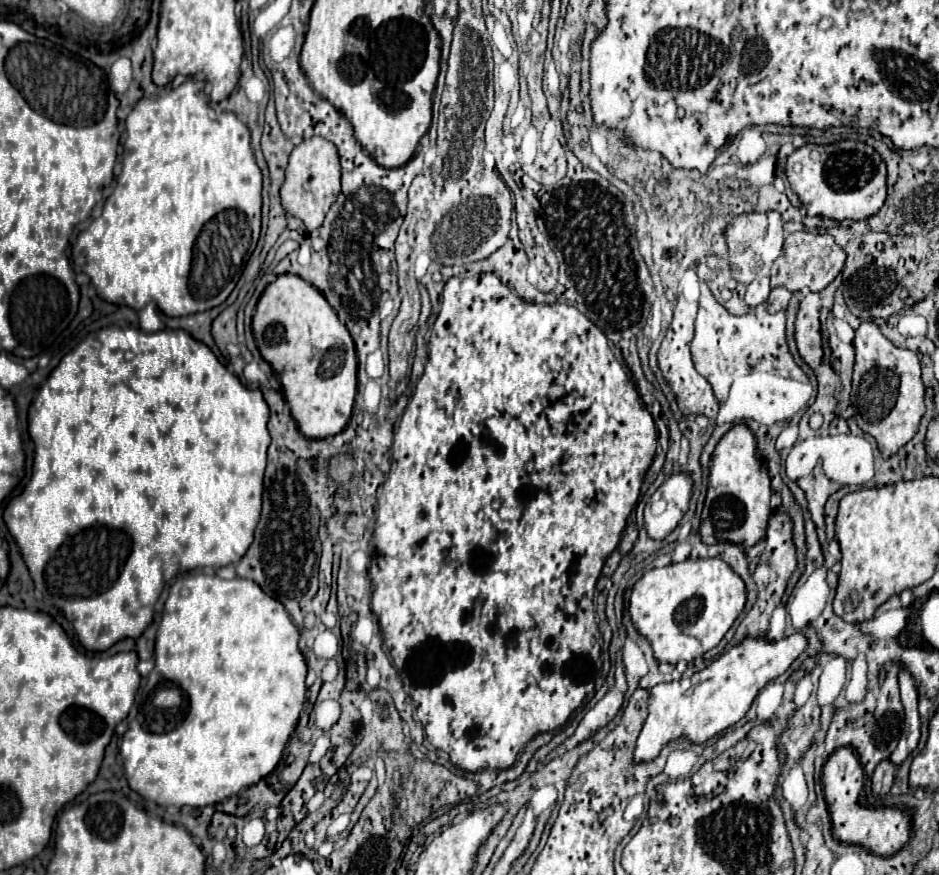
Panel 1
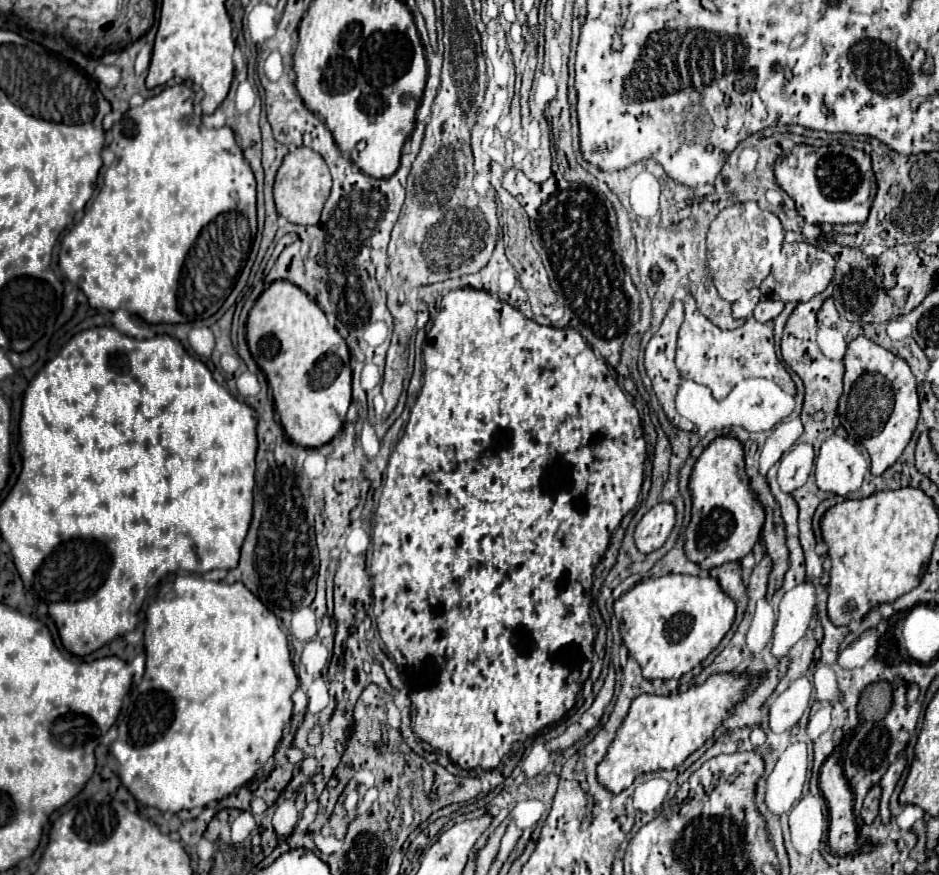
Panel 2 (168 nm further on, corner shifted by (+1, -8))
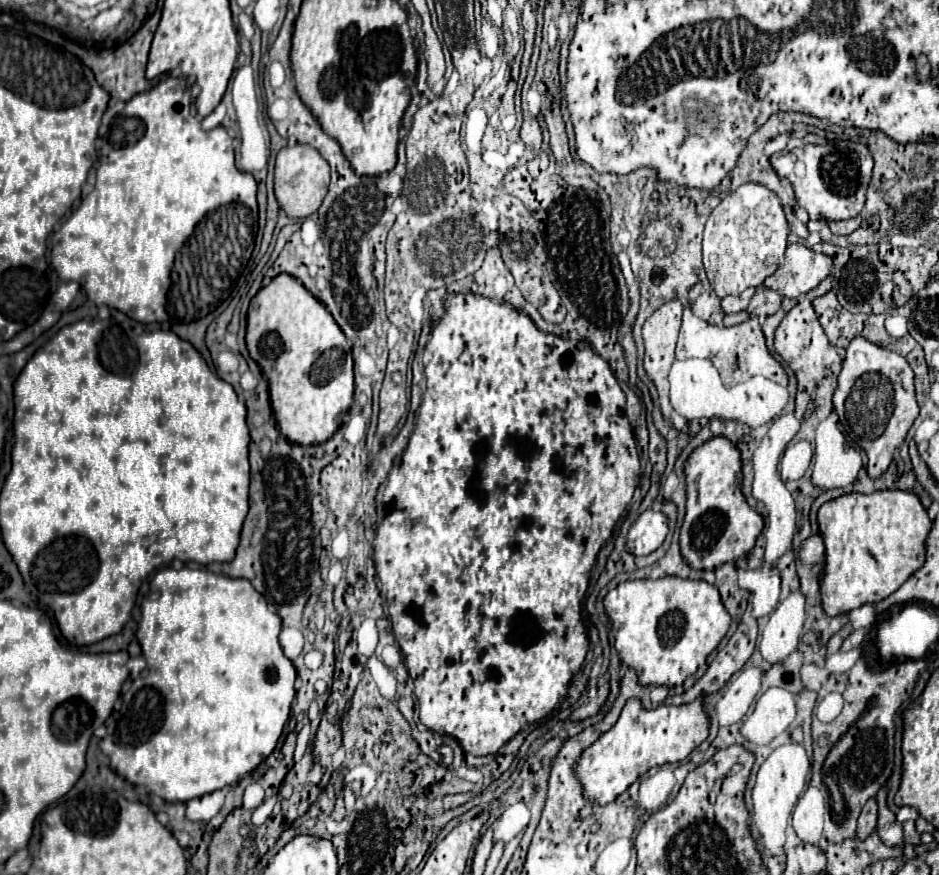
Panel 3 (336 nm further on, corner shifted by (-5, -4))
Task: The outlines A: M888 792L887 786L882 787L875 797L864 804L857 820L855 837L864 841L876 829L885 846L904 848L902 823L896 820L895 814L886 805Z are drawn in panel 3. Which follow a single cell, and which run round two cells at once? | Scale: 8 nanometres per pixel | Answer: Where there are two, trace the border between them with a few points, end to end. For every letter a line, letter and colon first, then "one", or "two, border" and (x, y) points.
A: two, border (875, 797), (877, 813), (876, 828)

